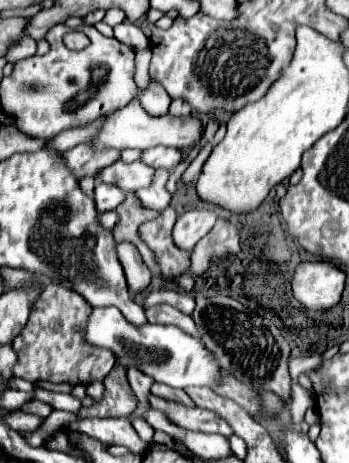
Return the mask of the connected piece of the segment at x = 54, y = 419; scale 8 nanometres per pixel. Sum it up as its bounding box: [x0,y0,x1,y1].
[22,411,78,447]

